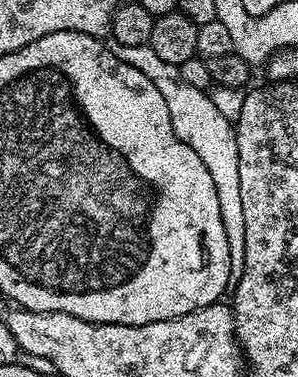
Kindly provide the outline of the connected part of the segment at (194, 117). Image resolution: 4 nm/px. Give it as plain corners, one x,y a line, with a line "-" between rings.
111,41
109,48
124,64
132,64
139,72
144,72
152,84
164,96
164,104
168,104
168,116
172,116
172,128
192,152
204,160
204,168
212,172
212,184
216,184
216,197
220,199
220,216
224,216
224,232
228,236
228,252
230,253
231,275
241,275
244,264
244,204
240,204
240,160
236,148
234,135
235,123
221,115
212,104
209,93
200,88
191,88
184,84
176,66
160,60
156,52
152,52
149,44
137,46
136,44
120,44

